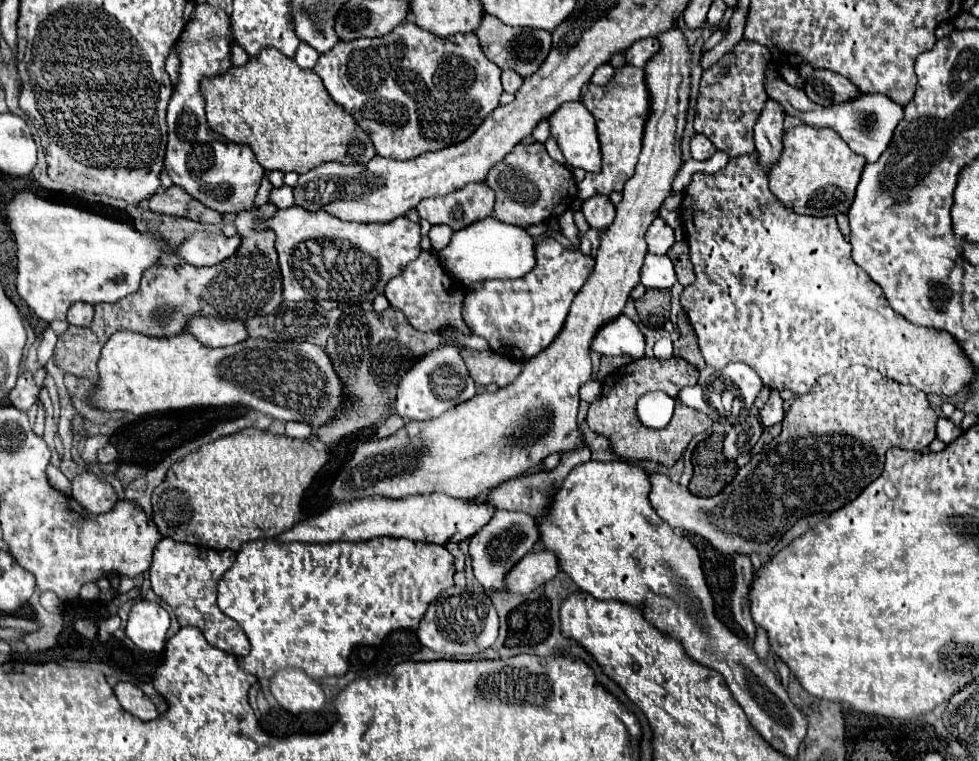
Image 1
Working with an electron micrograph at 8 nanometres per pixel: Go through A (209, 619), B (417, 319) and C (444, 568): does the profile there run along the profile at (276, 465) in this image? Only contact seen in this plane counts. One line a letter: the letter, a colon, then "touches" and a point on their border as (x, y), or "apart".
A: touches (199, 545)
B: apart
C: touches (254, 540)

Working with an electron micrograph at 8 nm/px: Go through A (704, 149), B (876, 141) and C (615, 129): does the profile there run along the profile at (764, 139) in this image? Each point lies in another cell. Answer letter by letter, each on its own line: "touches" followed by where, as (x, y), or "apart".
A: apart
B: touches (778, 103)
C: apart

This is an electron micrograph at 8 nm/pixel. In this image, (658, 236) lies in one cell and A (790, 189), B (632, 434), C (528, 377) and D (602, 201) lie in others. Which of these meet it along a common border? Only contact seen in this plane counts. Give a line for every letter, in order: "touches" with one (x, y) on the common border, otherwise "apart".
A: apart
B: apart
C: touches (645, 234)
D: apart

